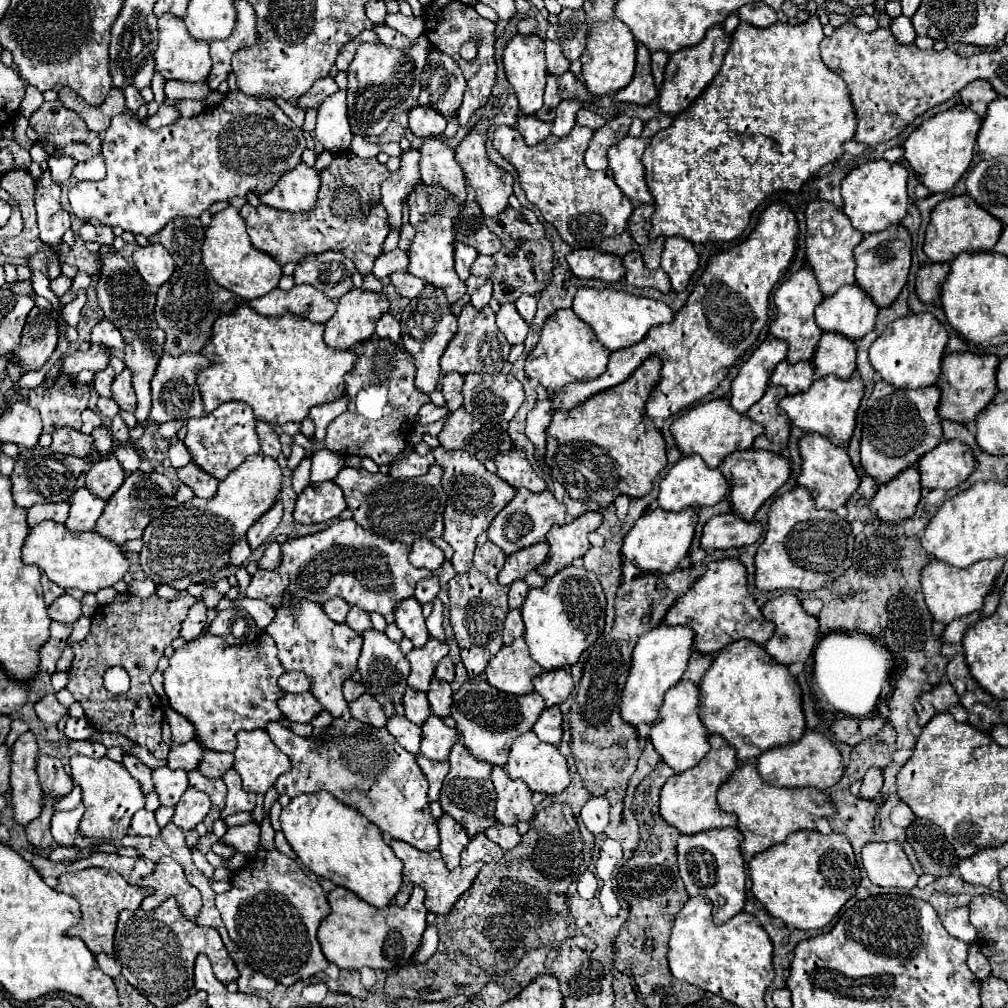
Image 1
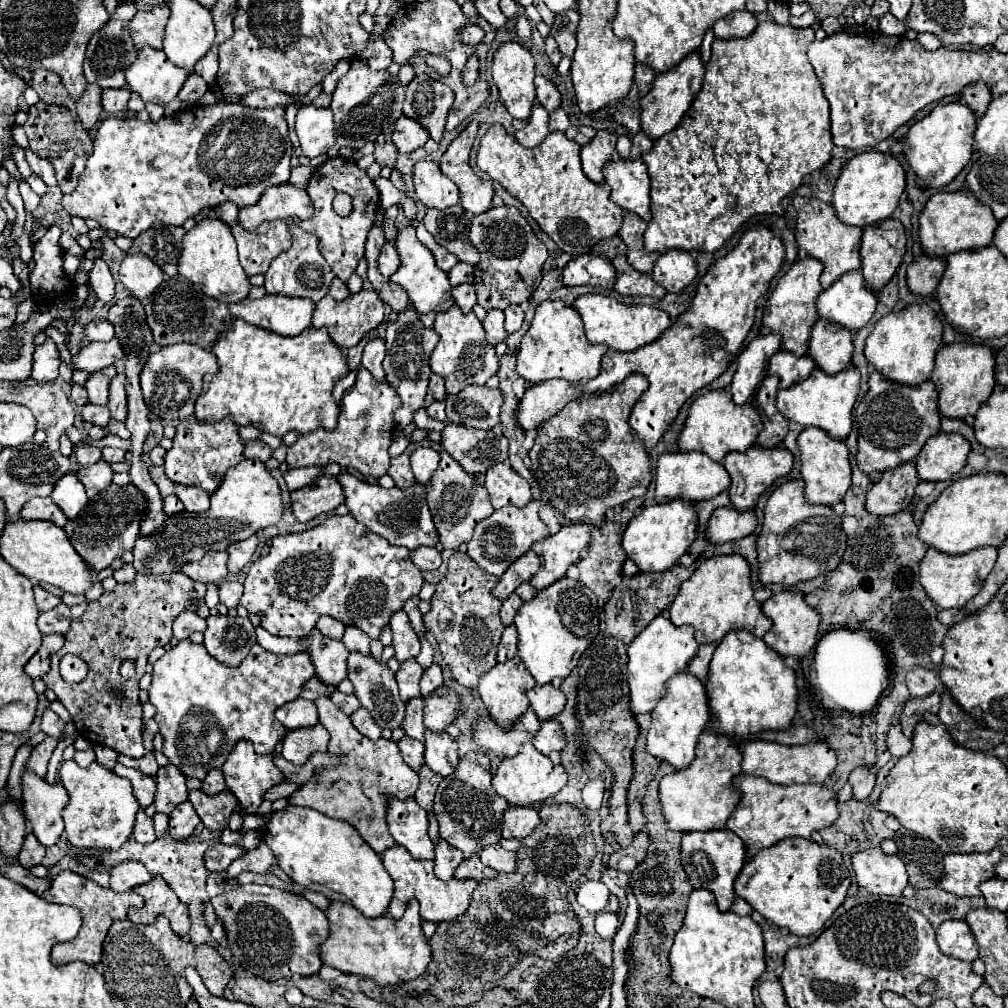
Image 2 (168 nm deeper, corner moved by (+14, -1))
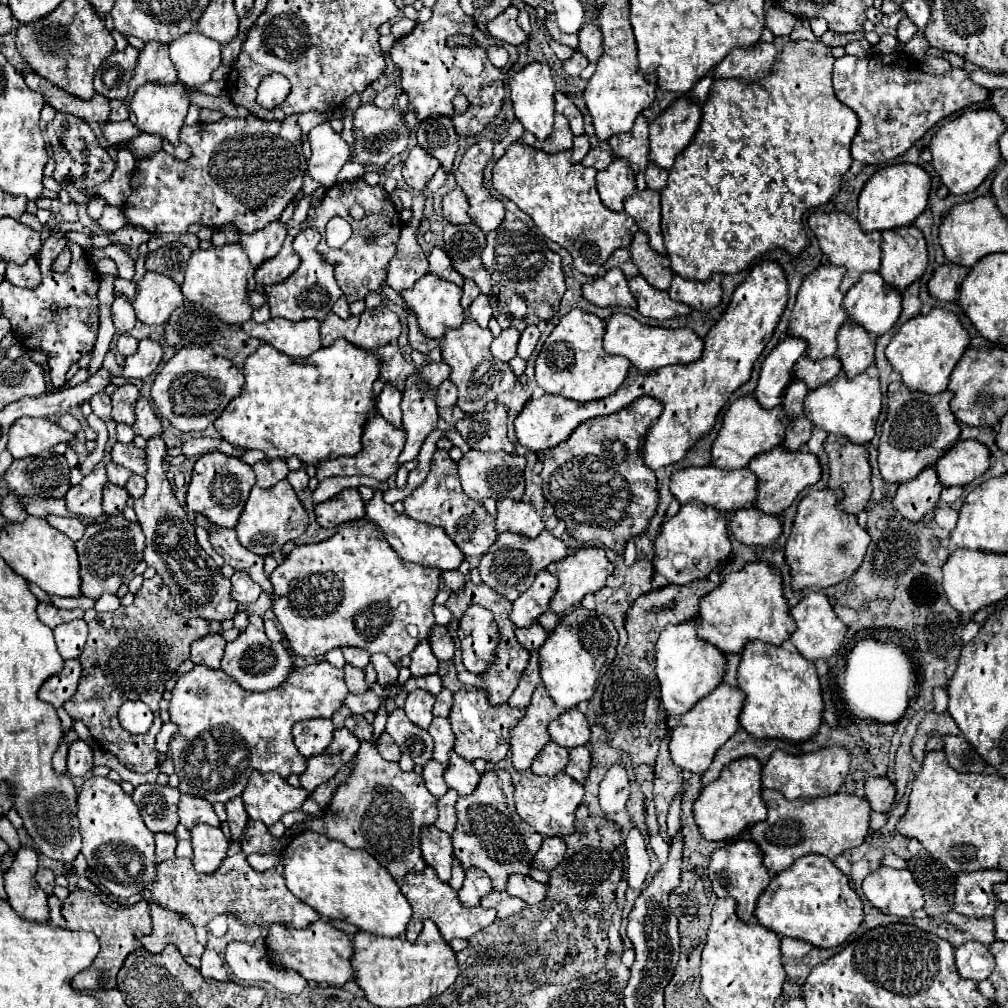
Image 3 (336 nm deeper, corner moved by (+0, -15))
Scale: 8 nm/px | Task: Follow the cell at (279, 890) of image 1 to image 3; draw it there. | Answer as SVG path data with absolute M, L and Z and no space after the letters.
M314 922L306 930L294 930L290 932L288 928L280 928L280 924L268 928L268 954L272 962L276 962L282 968L292 968L300 972L308 982L326 982L330 986L344 986L346 982L354 980L354 970L352 970L352 942L350 938L334 928L328 922Z

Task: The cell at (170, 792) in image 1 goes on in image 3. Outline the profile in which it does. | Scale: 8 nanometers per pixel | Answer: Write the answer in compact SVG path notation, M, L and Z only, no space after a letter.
M182 796L178 804L178 814L180 814L180 824L184 824L186 828L194 828L196 824L202 824L202 822L210 826L220 826L220 820L212 804L208 804L208 800Z

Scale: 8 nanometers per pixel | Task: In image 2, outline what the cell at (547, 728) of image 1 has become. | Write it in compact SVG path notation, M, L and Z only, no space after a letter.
M556 718L544 720L540 730L536 732L536 736L532 738L532 744L538 752L542 752L546 756L550 756L552 752L560 752L564 746L564 734L562 734L558 720Z

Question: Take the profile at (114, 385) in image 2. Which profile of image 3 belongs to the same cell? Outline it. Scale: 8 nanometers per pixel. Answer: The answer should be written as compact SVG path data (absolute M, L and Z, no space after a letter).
M140 396L140 400L136 402L136 422L132 424L132 430L144 438L152 438L152 436L160 436L162 434L162 422L160 418L152 412L150 402Z

